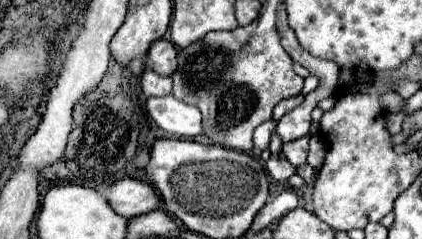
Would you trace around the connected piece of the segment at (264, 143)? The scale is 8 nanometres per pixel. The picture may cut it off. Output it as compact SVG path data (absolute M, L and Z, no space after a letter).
M265 121L263 125L259 125L255 129L255 135L253 135L253 147L257 149L267 149L269 147L269 139L271 139L271 131L275 129L275 121Z

